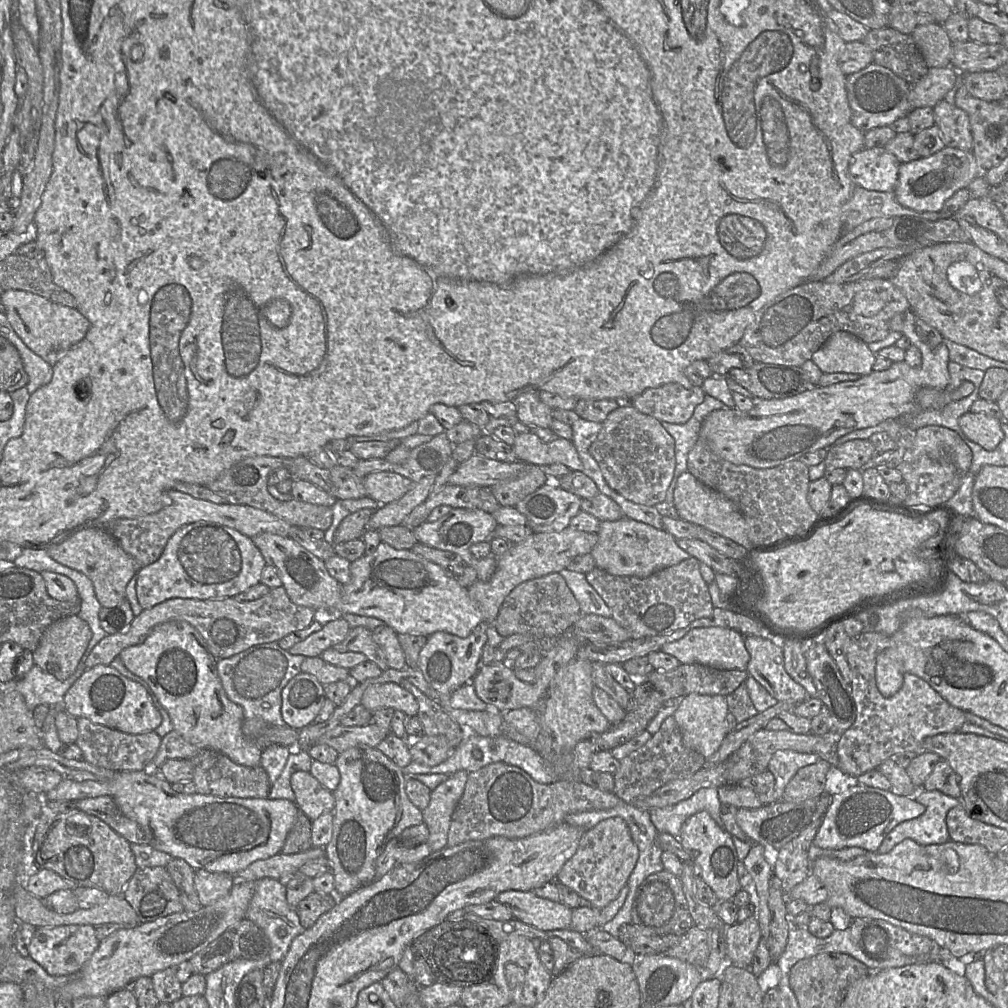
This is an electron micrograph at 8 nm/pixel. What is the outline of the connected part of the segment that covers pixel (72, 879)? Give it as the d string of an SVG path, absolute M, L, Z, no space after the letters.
M45 801L43 812L34 827L32 849L36 867L55 872L75 888L97 888L109 895L121 895L138 868L131 850L131 843L94 815L77 808L65 812L56 812L48 809L46 803Z

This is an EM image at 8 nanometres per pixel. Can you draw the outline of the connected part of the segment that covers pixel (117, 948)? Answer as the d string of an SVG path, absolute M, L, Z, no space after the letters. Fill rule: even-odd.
M236 881L231 891L214 903L202 906L197 911L184 910L170 914L153 922L138 924L135 928L121 929L102 940L90 959L86 962L75 981L55 990L57 998L74 1000L82 997L107 997L115 991L130 988L140 977L151 977L154 973L189 961L229 928L243 920L257 881Z

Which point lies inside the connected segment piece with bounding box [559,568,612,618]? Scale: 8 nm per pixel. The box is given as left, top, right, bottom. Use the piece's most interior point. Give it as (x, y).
(590, 602)

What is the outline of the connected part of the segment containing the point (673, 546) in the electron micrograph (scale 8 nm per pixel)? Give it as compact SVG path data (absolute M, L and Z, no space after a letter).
M628 517L601 521L598 541L591 551L596 566L615 576L646 578L691 556L681 549L669 532Z

